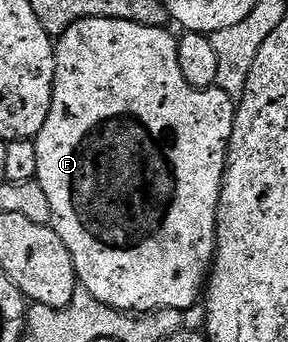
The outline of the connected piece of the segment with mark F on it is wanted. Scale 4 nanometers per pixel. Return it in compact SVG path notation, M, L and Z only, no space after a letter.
M86 18L70 26L64 34L58 35L55 48L55 87L51 93L49 116L45 120L39 135L33 139L37 148L37 180L41 184L41 188L45 188L45 197L49 200L49 208L53 208L51 225L54 226L57 236L61 236L61 240L65 240L65 248L69 248L69 256L73 256L78 285L86 293L93 295L97 300L101 300L101 304L109 304L109 308L126 310L129 314L148 314L151 310L160 310L161 308L173 308L174 310L187 312L190 311L190 306L198 298L200 301L215 260L215 221L217 220L217 208L219 207L219 197L223 187L223 173L227 170L227 151L231 149L231 137L233 136L233 124L235 123L235 111L237 109L236 99L230 98L224 90L218 88L198 90L193 88L193 84L189 84L189 80L185 80L185 76L181 76L181 60L177 60L179 38L176 35L171 35L169 31L170 29L161 26L146 26L129 20Z

